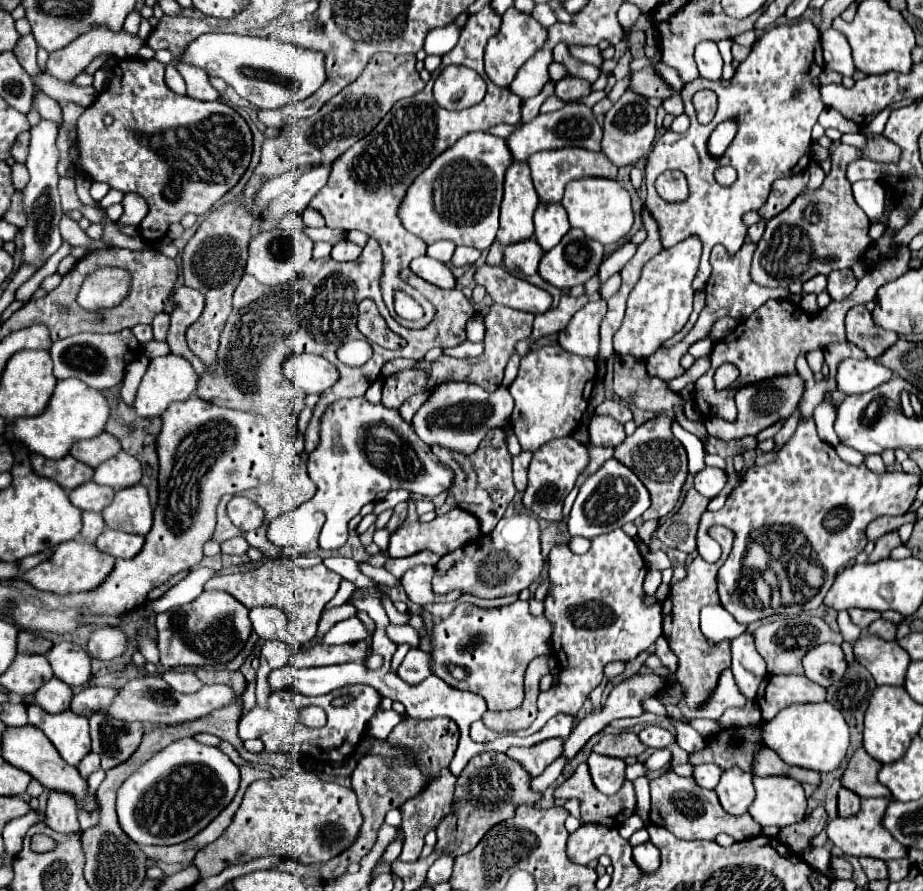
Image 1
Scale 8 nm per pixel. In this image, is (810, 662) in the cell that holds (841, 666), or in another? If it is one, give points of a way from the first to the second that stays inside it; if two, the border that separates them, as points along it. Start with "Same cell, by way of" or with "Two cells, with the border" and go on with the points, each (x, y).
Same cell, by way of (826, 662)

